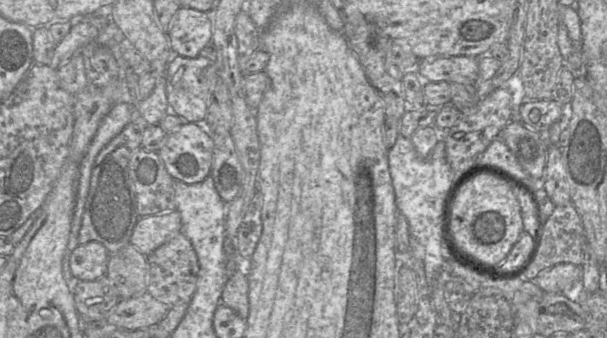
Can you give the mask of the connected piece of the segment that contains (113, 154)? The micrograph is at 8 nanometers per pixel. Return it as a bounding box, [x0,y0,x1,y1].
[78,110,146,255]

